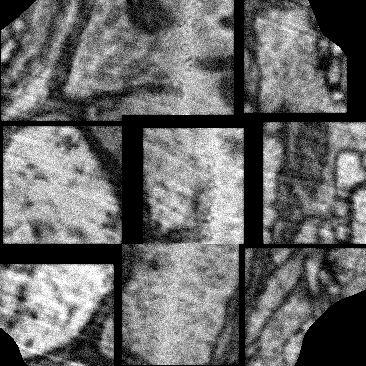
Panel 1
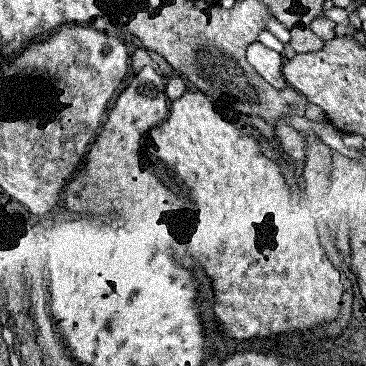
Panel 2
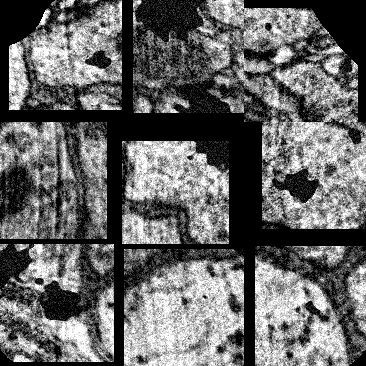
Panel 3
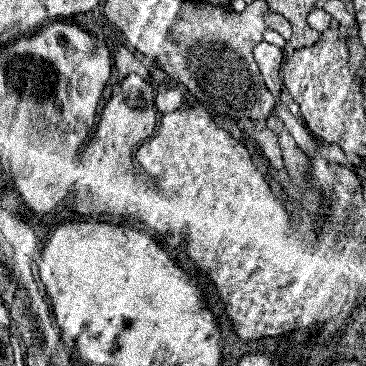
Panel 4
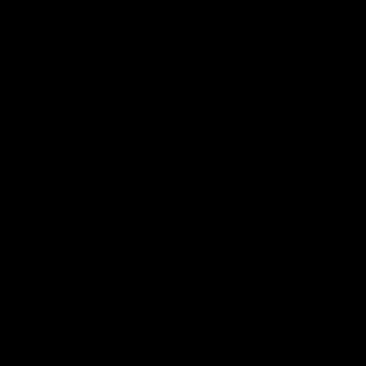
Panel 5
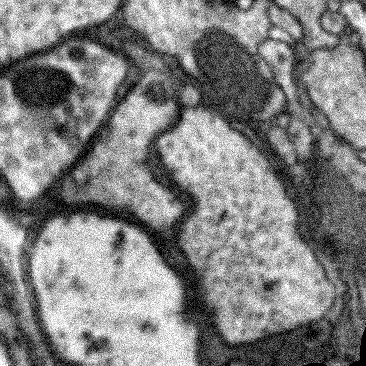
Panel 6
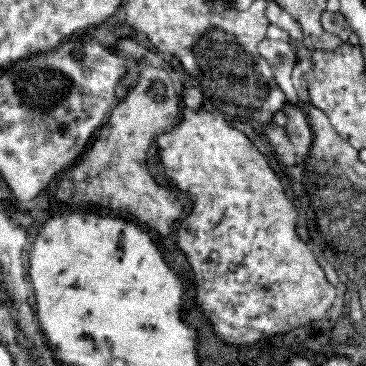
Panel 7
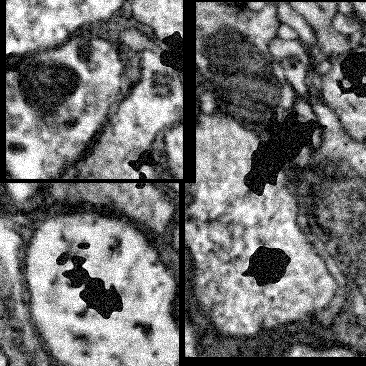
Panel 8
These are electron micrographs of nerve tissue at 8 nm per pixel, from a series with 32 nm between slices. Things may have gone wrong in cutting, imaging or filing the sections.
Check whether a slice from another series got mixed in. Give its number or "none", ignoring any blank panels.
none

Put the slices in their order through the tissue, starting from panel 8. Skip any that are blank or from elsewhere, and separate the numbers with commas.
8, 7, 6, 4, 3, 2, 1

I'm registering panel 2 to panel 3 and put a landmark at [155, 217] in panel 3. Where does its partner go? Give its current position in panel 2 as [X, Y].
[160, 183]

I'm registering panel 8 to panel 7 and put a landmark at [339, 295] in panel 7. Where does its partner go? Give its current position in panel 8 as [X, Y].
[341, 286]

